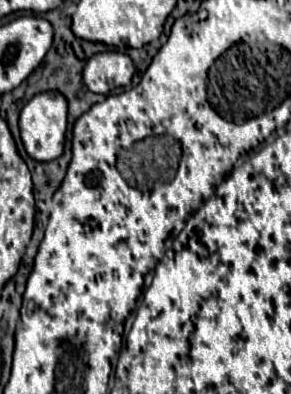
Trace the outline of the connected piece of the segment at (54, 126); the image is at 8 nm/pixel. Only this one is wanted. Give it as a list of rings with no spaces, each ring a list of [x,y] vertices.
[[[59,91],[37,93],[23,109],[19,117],[21,139],[27,153],[37,161],[53,161],[63,153],[65,131],[67,131],[67,99]]]

